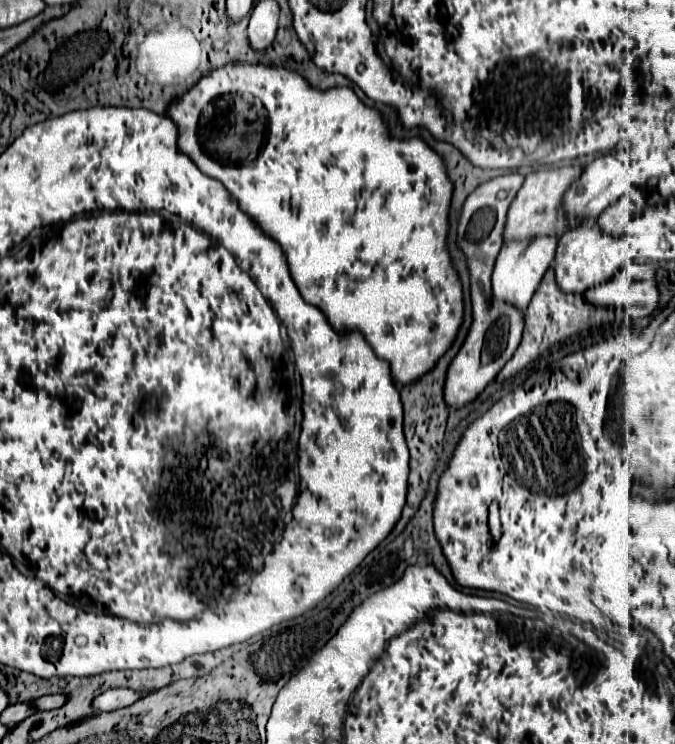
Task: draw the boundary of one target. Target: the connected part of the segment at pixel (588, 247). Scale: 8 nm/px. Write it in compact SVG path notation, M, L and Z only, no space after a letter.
M596 223L582 225L578 229L572 229L564 233L558 241L556 249L556 281L562 291L568 293L584 293L586 289L600 285L608 281L626 261L636 259L636 249L634 249L634 237L632 235L600 235L596 231Z

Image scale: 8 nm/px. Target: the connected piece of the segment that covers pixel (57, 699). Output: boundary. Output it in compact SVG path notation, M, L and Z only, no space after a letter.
M58 693L58 695L44 695L44 697L40 697L40 699L36 699L36 701L34 701L34 707L36 707L38 711L60 709L66 701L68 701L68 697L66 697L66 695L62 695L62 693Z

